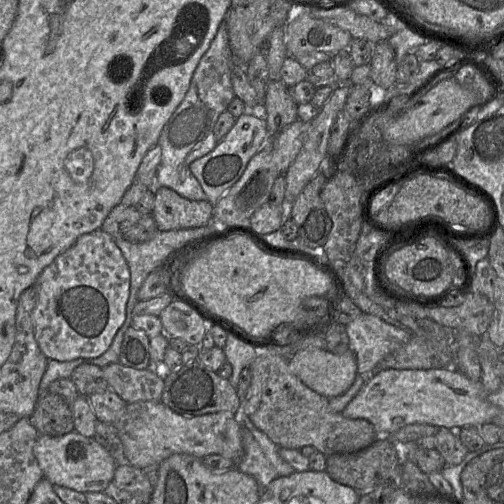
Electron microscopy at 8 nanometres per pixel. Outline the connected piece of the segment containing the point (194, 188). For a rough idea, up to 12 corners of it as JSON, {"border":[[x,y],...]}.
{"border":[[223,20],[162,129],[156,186],[207,199],[190,164],[235,98]]}

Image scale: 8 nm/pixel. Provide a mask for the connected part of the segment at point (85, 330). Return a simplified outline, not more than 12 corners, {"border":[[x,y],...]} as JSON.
{"border":[[101,229],[31,286],[48,360],[101,356],[126,319],[129,267]]}

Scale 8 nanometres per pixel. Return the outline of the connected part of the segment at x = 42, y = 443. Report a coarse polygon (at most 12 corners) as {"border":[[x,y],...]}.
{"border":[[39,435],[52,485],[104,492],[117,465],[93,437]]}

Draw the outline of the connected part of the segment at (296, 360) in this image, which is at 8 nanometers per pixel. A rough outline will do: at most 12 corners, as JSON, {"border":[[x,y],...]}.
{"border":[[307,348],[288,365],[328,399],[347,392],[358,374],[350,349]]}

